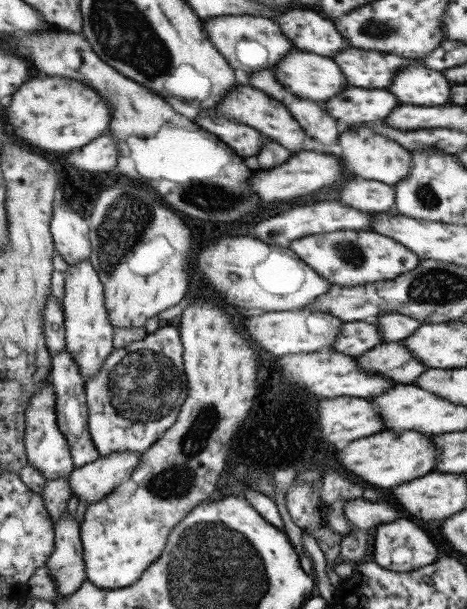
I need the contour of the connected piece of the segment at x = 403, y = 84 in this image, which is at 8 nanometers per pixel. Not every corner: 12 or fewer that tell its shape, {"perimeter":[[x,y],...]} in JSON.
{"perimeter":[[411,64],[388,88],[406,105],[441,106],[451,86],[441,72]]}

